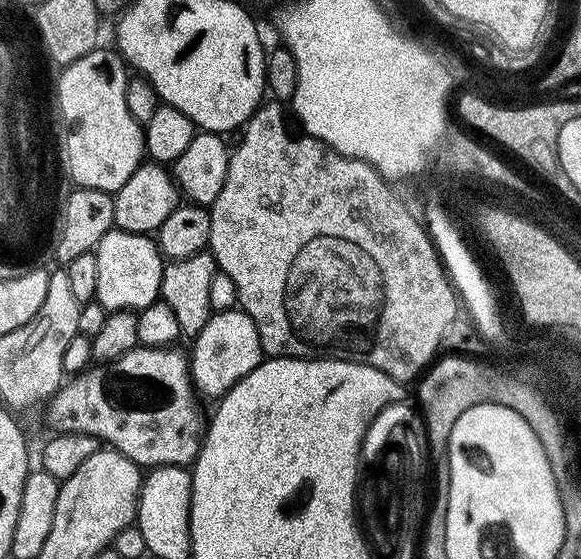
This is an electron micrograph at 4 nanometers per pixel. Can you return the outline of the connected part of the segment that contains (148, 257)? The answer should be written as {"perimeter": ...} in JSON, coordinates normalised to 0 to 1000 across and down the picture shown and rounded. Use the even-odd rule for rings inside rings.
{"perimeter":[[[193,411],[160,445],[164,530],[184,558],[244,555],[275,535],[284,463],[258,420]]]}

